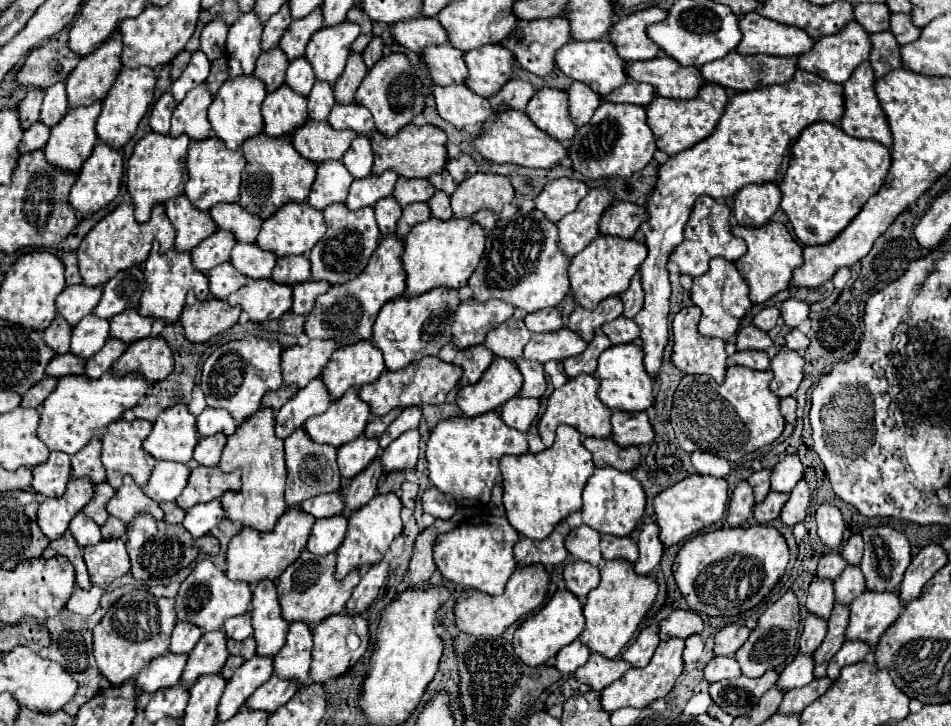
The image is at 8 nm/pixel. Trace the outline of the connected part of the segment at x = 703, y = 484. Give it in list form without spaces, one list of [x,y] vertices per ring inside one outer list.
[[[689,475],[683,481],[675,483],[673,487],[661,491],[655,501],[655,515],[657,515],[657,523],[661,529],[661,541],[665,547],[683,541],[689,535],[695,533],[703,533],[705,529],[709,529],[711,525],[719,523],[723,519],[725,507],[729,501],[729,483],[723,477],[711,477],[711,475]]]

